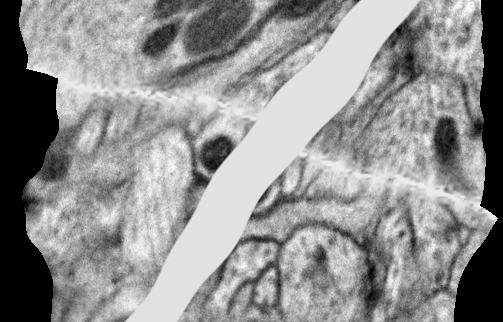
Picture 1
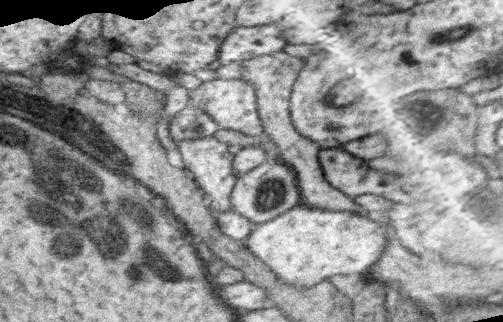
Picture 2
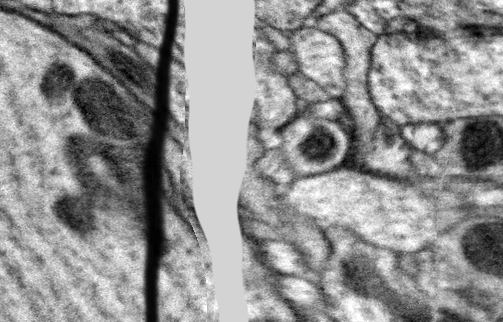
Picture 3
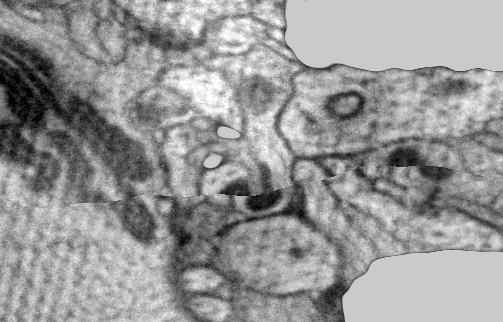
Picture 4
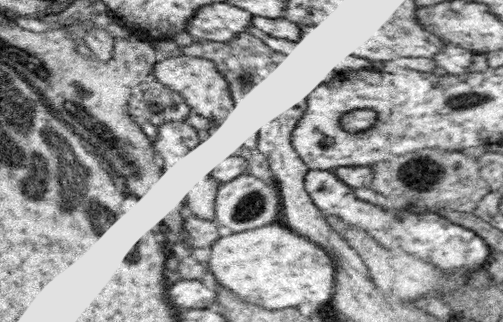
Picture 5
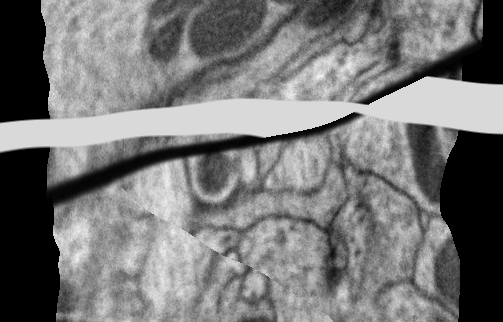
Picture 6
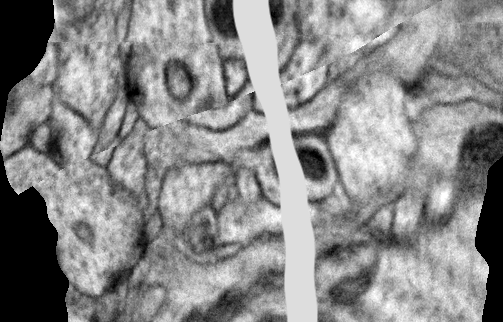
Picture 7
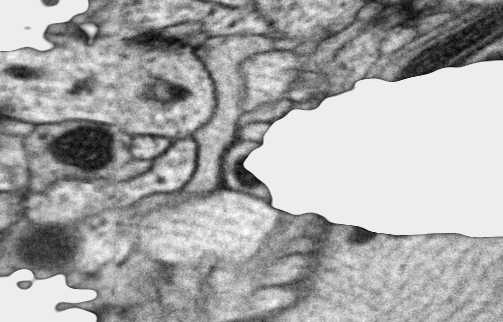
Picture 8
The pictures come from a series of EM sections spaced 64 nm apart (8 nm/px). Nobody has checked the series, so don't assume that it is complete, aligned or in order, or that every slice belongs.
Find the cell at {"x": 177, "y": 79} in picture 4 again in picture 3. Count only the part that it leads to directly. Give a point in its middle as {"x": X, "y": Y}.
{"x": 322, "y": 56}

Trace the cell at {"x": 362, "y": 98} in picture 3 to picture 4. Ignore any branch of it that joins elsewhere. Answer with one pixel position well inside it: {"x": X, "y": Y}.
{"x": 263, "y": 82}

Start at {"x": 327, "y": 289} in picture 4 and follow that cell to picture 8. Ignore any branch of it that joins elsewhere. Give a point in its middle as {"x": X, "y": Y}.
{"x": 228, "y": 225}

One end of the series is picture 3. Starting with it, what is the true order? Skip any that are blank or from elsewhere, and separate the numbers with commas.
3, 6, 1, 8, 2, 7, 5, 4

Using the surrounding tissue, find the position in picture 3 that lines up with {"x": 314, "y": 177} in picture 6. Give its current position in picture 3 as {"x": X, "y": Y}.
{"x": 327, "y": 44}

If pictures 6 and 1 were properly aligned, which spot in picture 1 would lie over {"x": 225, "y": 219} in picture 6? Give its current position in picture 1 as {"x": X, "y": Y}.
{"x": 266, "y": 230}

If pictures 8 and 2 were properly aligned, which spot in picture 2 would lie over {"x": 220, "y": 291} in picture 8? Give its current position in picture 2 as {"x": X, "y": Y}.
{"x": 326, "y": 303}

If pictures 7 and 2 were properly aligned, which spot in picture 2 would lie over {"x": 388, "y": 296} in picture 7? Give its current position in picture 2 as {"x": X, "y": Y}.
{"x": 153, "y": 299}

